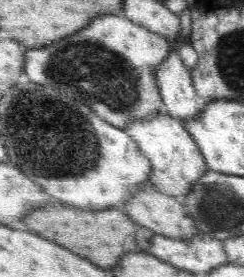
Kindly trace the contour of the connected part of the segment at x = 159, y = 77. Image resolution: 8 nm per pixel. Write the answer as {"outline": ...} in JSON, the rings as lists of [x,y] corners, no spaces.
{"outline":[[[173,46],[163,63],[157,67],[155,81],[166,108],[165,113],[171,117],[197,119],[199,111],[203,111],[207,105],[207,101],[195,93],[189,69]]]}

